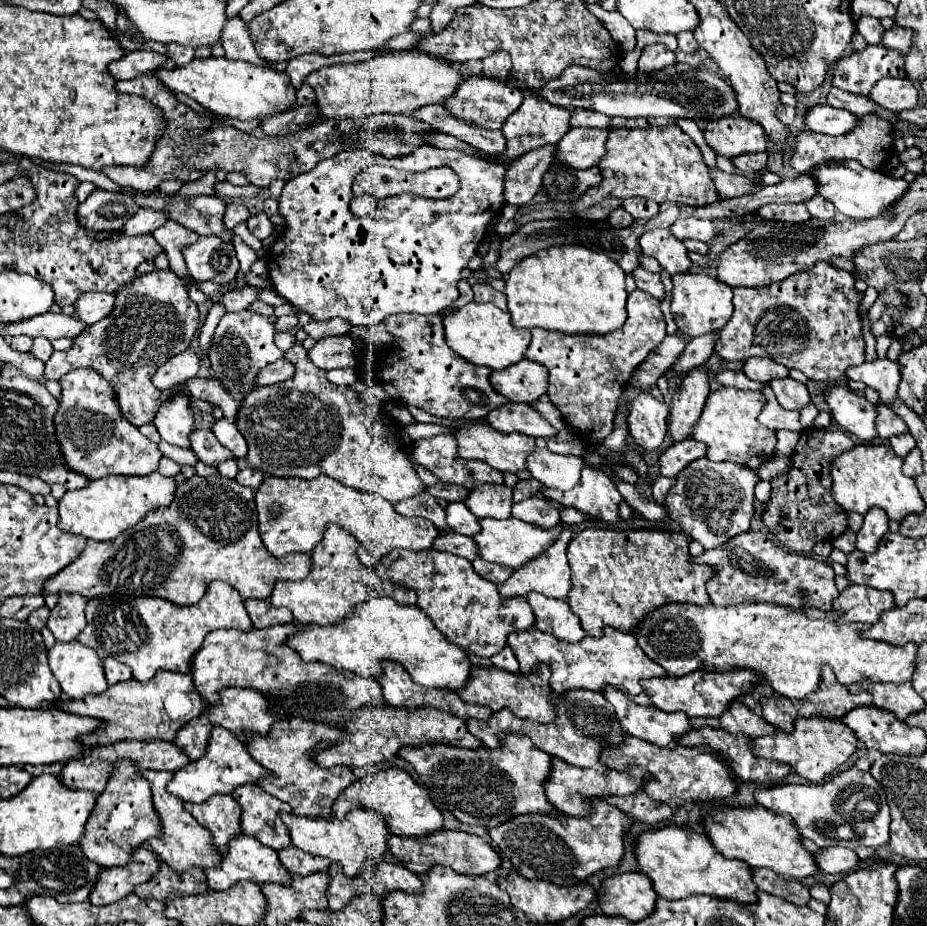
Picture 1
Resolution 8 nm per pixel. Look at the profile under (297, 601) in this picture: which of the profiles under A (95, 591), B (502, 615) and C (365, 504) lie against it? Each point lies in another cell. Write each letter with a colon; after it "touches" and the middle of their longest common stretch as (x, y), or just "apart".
A: touches (293, 580)
B: touches (397, 585)
C: touches (341, 529)

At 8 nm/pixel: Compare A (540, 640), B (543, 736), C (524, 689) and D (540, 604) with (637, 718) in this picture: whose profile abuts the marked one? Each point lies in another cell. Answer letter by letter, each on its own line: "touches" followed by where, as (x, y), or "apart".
A: touches (627, 695)
B: touches (614, 713)
C: apart
D: apart

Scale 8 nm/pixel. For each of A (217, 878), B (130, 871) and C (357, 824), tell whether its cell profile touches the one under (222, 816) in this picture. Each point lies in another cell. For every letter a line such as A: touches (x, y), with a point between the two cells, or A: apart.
A: touches (229, 842)
B: apart
C: apart

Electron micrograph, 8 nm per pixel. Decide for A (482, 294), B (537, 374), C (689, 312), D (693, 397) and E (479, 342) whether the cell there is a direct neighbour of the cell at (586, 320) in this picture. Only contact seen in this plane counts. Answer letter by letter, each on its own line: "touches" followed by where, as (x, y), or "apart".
A: touches (505, 301)
B: apart
C: apart
D: apart
E: touches (514, 326)

